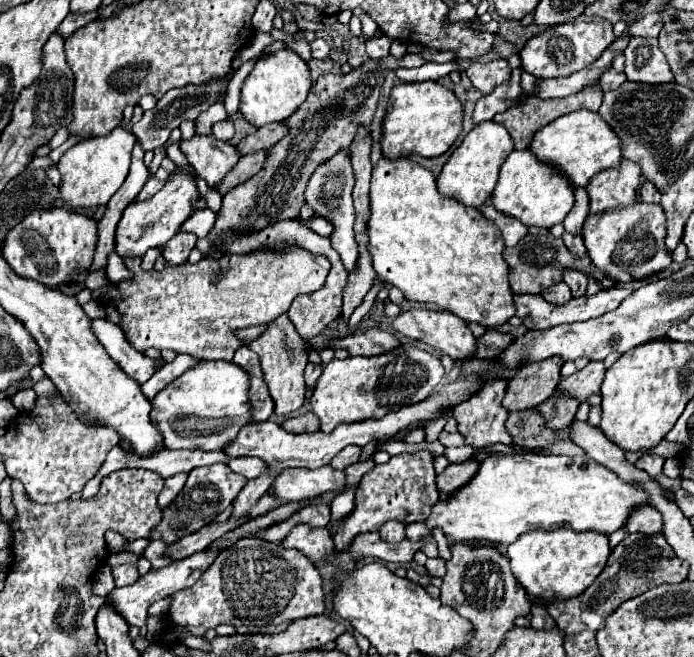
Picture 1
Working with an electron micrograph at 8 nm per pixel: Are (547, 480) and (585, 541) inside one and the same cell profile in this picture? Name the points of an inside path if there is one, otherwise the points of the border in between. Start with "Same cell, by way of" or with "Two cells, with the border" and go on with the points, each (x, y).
Two cells, with the border (518, 537), (520, 534), (524, 534), (524, 532), (548, 529), (555, 525), (569, 525), (569, 527), (574, 528), (578, 532), (593, 530), (609, 535)

